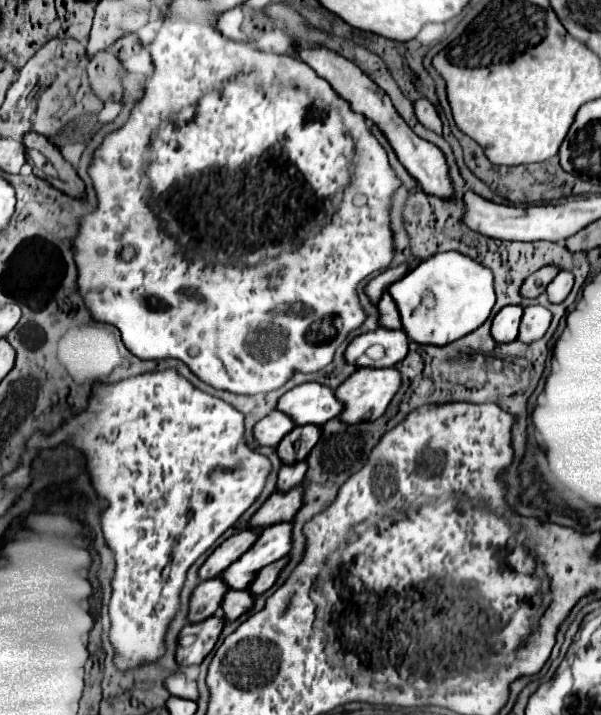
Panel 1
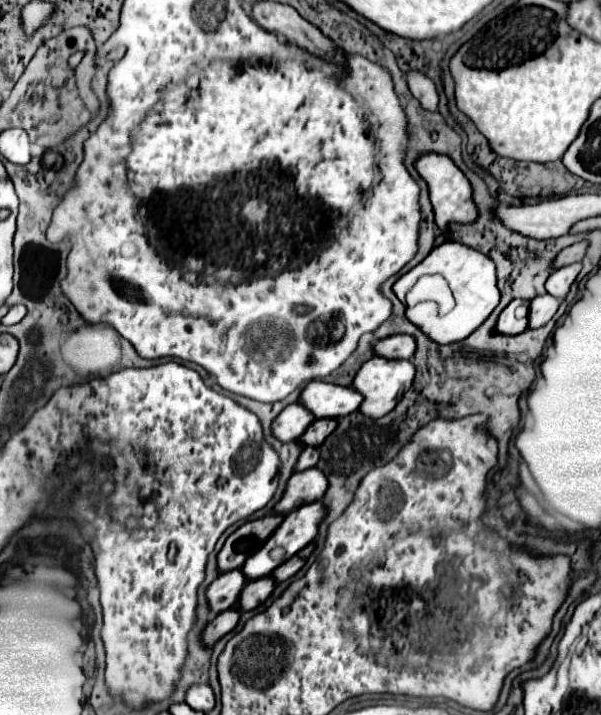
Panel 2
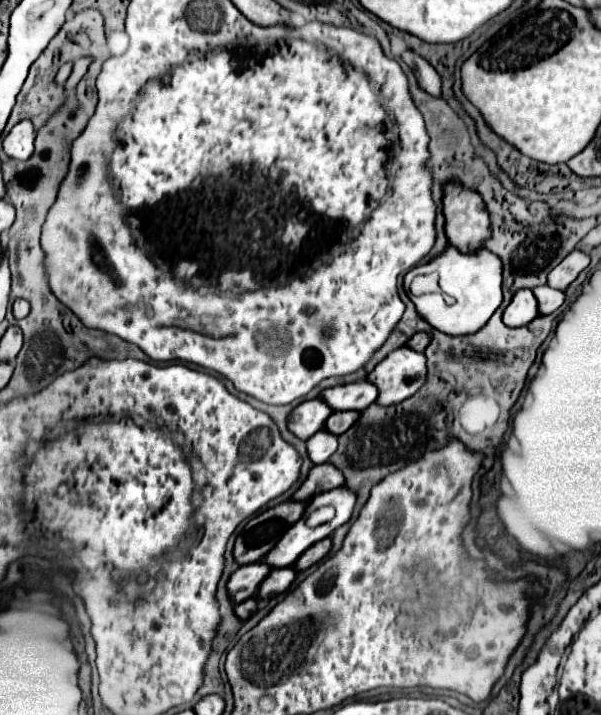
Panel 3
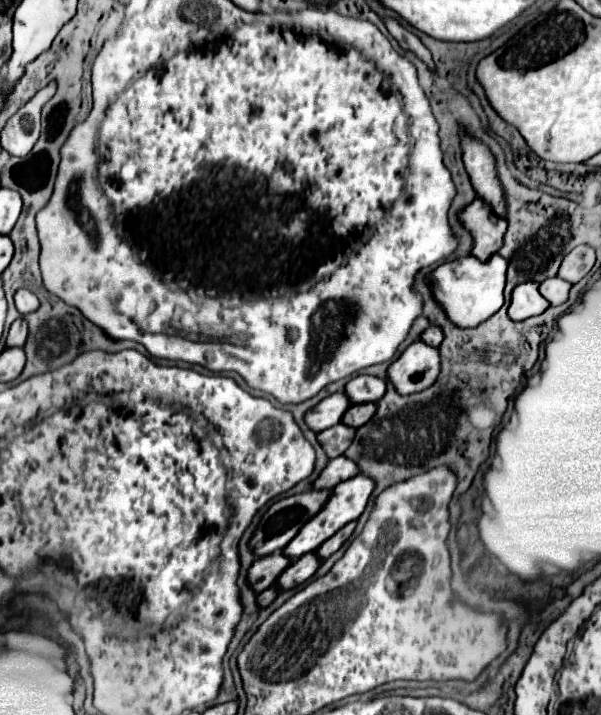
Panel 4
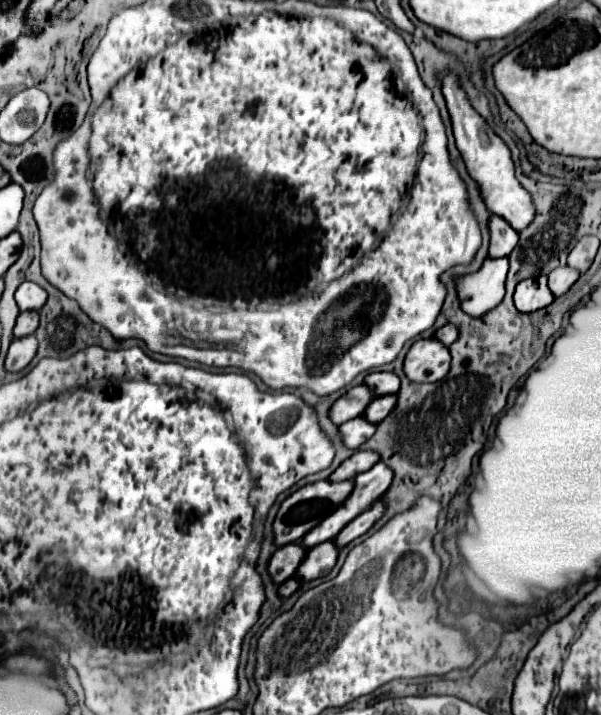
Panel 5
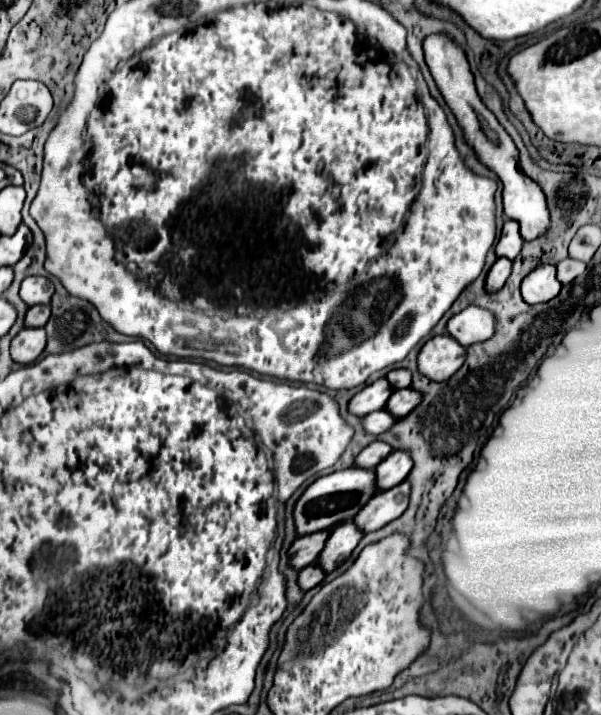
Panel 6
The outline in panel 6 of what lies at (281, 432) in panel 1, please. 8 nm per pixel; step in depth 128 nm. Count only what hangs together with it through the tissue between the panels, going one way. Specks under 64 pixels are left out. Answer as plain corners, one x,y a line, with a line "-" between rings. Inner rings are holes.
378,378
376,382
372,382
370,386
366,386
364,390
360,390
348,404
348,410
352,414
358,416
366,416
374,410
382,410
388,402
388,398
392,396
392,386
386,378

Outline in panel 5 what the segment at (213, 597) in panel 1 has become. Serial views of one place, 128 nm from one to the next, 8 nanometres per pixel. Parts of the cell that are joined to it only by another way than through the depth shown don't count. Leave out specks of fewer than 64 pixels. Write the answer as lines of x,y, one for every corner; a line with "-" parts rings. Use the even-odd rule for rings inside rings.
296,542
280,546
274,552
274,556
270,560
270,566
268,566
268,570
272,574
272,580
276,584
282,584
288,578
292,578
296,574
298,566
302,564
302,560
306,558
306,552
308,552
308,548
304,544
296,544

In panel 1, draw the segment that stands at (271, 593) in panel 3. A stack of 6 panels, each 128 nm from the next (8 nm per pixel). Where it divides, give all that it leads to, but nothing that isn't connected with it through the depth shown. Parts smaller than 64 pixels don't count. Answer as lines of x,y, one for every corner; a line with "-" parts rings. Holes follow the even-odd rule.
232,590
224,598
224,618
226,620
236,620
242,614
246,614
254,606
256,596
250,590

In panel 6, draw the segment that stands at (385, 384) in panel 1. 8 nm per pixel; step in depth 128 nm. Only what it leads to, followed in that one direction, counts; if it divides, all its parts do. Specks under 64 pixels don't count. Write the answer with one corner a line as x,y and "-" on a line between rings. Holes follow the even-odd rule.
434,336
418,354
418,370
434,382
444,382
460,370
466,356
466,348
452,336

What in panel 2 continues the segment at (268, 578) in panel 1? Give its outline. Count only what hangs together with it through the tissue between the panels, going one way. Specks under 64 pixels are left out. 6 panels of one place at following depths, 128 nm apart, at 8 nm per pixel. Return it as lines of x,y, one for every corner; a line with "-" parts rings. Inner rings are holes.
308,544
308,548
304,548
300,554
292,556
292,560
286,560
280,568
276,568
276,572
272,572
276,582
284,582
284,580
292,578
306,564
306,558
314,552
314,548
316,548
316,544

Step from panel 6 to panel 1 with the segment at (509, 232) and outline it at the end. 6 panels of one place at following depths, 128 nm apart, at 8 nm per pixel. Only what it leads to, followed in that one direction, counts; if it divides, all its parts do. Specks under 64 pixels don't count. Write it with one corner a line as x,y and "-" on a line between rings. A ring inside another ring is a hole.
312,46
312,48
298,48
298,56
322,78
326,78
332,88
344,98
350,102
352,110
368,116
370,120
374,120
382,132
386,134
386,138
390,140
398,160
404,164
404,168
420,182
424,194
430,194
430,196
436,196
440,200
450,200
454,196
454,186
452,186
452,180
450,180
450,172
448,172
448,164
446,164
446,158
444,154
440,152
440,148
436,148
434,144
418,138
410,126
400,120
400,116
396,114
390,98
386,96
386,92
382,88
378,88
372,80
368,80
368,76
356,66
352,64
352,60
346,60
342,54
326,48
326,46

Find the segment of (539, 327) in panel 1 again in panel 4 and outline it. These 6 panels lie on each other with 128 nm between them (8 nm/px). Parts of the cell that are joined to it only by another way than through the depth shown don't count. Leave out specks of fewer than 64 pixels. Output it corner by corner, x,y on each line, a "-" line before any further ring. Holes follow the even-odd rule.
552,276
548,280
544,280
540,284
540,292
542,296
552,304
552,306
558,306
558,304
564,304
568,300
568,292
570,292
572,284
568,284
566,280
558,278
558,276

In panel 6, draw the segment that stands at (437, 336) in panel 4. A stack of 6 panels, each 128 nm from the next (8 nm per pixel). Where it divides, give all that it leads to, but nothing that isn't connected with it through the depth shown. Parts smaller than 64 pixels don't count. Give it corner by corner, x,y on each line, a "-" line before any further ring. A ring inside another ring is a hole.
470,304
468,308
464,308
448,320
448,332
460,344
470,346
490,340
496,332
496,322
498,320
492,310
482,308
478,304

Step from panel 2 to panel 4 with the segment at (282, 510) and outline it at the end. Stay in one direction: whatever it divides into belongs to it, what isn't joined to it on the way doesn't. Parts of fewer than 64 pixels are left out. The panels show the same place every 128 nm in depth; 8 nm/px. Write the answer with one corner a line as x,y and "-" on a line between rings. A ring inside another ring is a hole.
338,456
338,458
330,460
330,464
322,470
318,480
314,482
314,488
318,488
318,490
324,490
324,488
332,490
340,482
344,482
344,480
356,476
356,474
360,474
360,466
354,460
346,458
346,456

